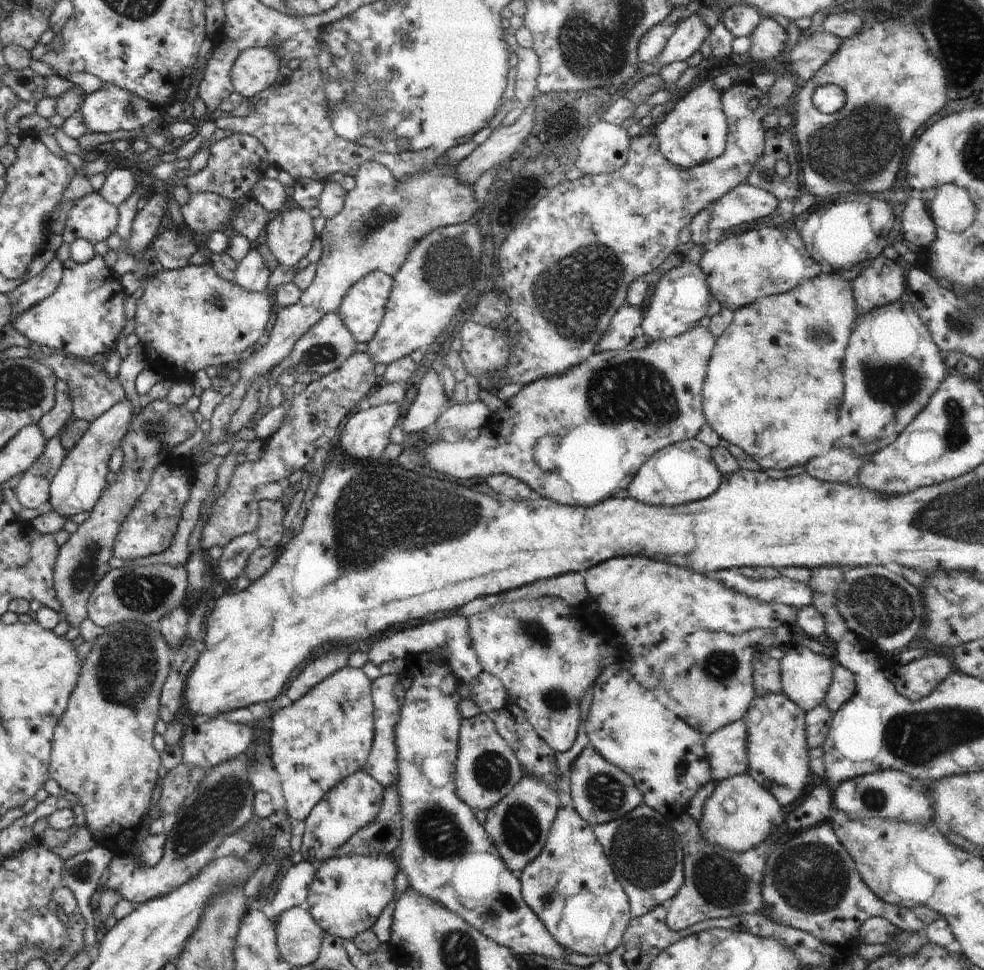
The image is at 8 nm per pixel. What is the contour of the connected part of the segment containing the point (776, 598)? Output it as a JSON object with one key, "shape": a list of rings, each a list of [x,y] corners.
{"shape":[[[736,569],[709,571],[708,577],[722,581],[729,588],[735,589],[748,597],[755,597],[766,603],[781,603],[794,609],[812,605],[813,589],[808,583],[790,579],[754,580],[744,577]]]}

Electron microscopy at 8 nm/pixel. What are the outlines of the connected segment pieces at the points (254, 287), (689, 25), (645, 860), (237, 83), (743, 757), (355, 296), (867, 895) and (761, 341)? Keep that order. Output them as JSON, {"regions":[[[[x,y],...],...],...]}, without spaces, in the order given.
{"regions":[[[[250,249],[248,255],[237,263],[234,270],[234,282],[248,293],[260,293],[271,288],[272,272],[264,258],[256,249]]],[[[694,8],[677,24],[675,32],[654,64],[664,67],[671,62],[686,61],[701,48],[709,32],[710,28],[703,22],[697,8]]],[[[640,804],[620,819],[592,825],[591,830],[627,895],[631,917],[639,918],[656,906],[667,905],[684,885],[683,845],[672,820],[660,812]]],[[[253,47],[240,53],[229,72],[233,91],[242,94],[244,99],[247,100],[255,94],[267,90],[276,82],[281,69],[279,60],[280,58],[271,52],[270,49],[263,47]]],[[[743,720],[724,726],[704,738],[711,778],[717,784],[748,772],[747,729]]],[[[375,271],[350,288],[336,312],[358,343],[368,343],[378,331],[392,288],[392,277]]],[[[827,822],[775,846],[767,859],[762,895],[769,908],[764,916],[838,947],[854,945],[860,926],[873,917],[888,920],[898,929],[915,932],[924,932],[932,922],[941,920],[941,915],[926,905],[904,907],[876,896],[862,881],[855,863]]],[[[822,272],[813,280],[803,281],[792,291],[782,295],[760,298],[743,308],[738,308],[734,311],[732,321],[726,331],[717,338],[707,367],[707,378],[703,385],[703,412],[708,426],[720,436],[720,439],[738,446],[743,452],[752,456],[762,470],[772,469],[783,472],[799,464],[806,465],[812,457],[823,456],[828,453],[834,442],[840,444],[840,440],[836,440],[836,436],[838,436],[836,434],[836,422],[838,422],[838,408],[842,404],[844,393],[843,360],[850,336],[855,328],[857,316],[851,282],[848,283],[840,274],[824,274]]]]}

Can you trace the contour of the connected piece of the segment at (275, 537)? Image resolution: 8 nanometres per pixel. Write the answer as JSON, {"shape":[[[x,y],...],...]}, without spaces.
{"shape":[[[283,498],[279,501],[268,501],[260,499],[259,514],[261,516],[255,536],[262,547],[274,550],[274,547],[280,542],[284,528],[282,519],[287,512],[282,503]]]}

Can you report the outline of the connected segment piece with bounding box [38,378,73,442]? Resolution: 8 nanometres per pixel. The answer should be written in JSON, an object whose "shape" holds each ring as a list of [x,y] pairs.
{"shape":[[[56,378],[54,383],[55,404],[52,410],[42,416],[38,422],[46,442],[54,438],[67,422],[72,419],[72,398],[70,398],[70,386]]]}

